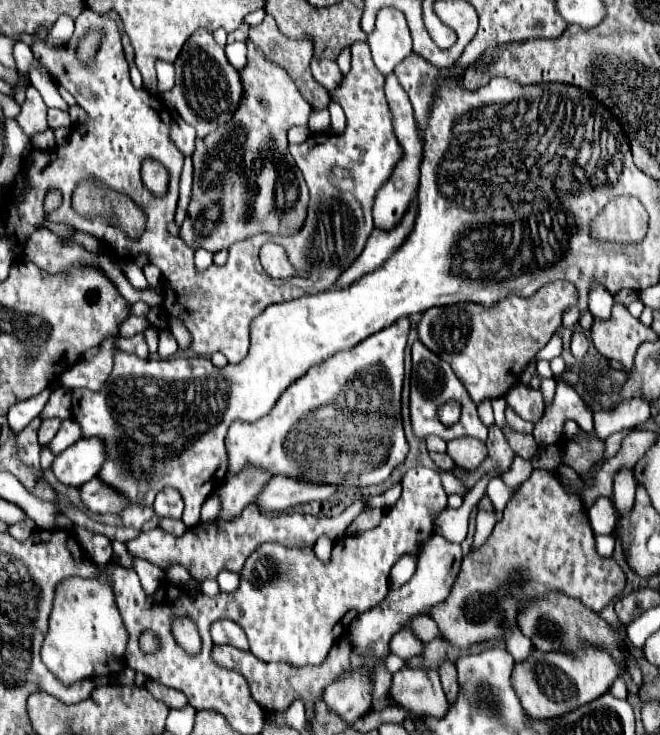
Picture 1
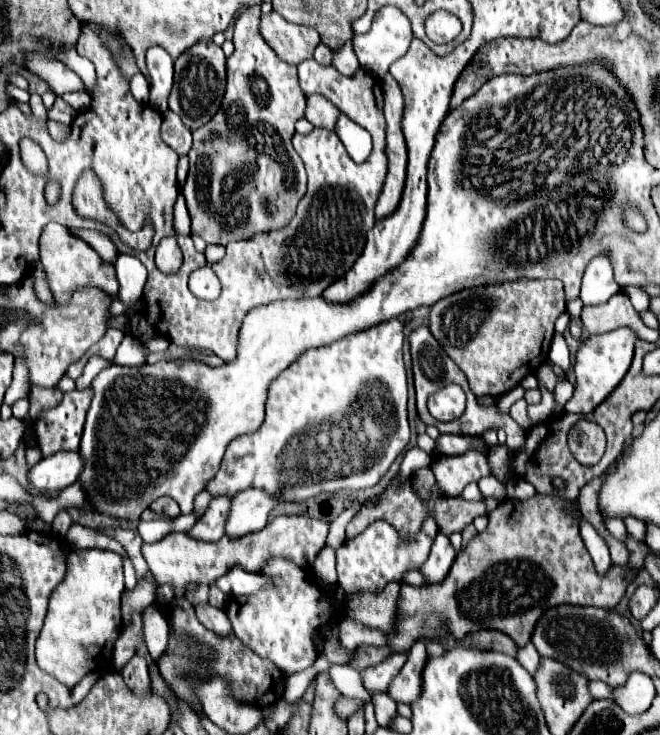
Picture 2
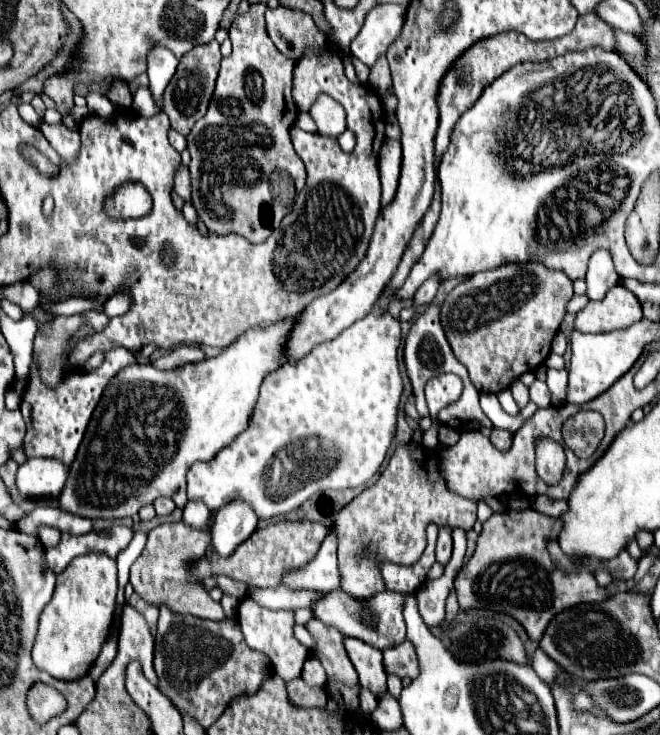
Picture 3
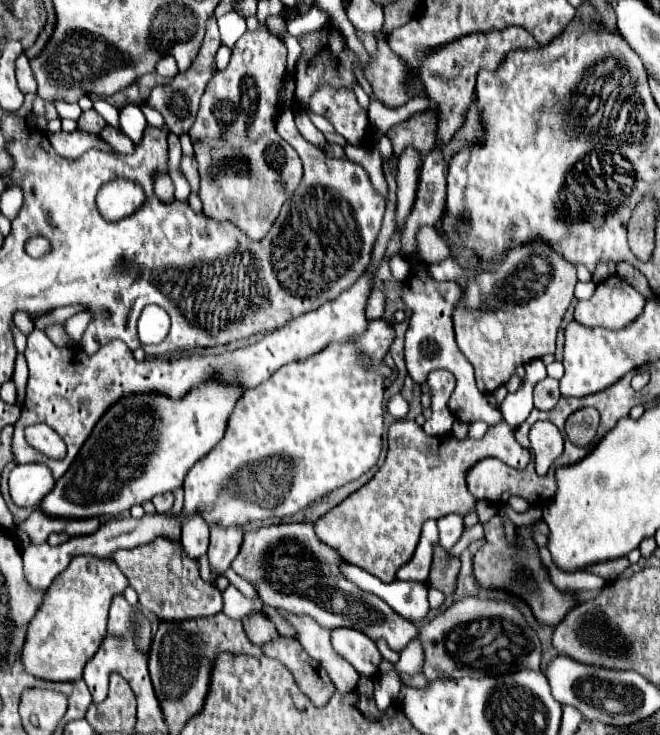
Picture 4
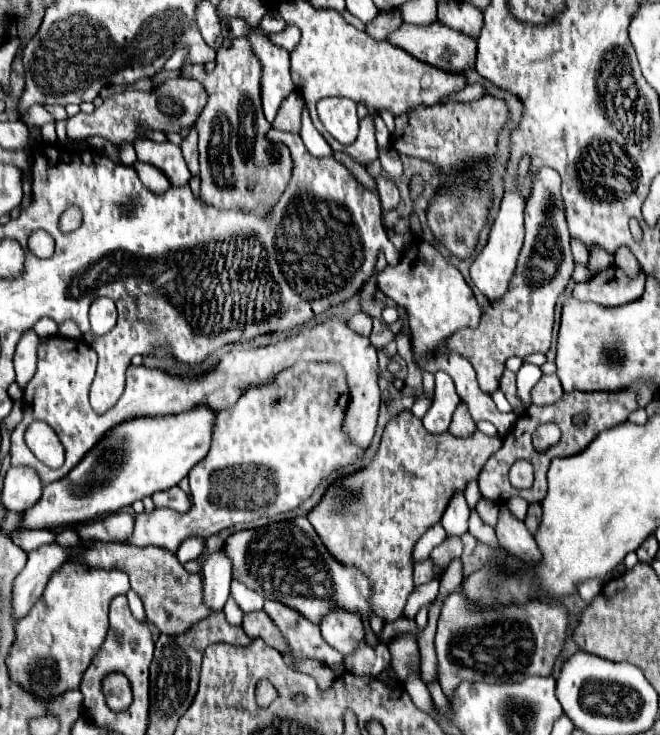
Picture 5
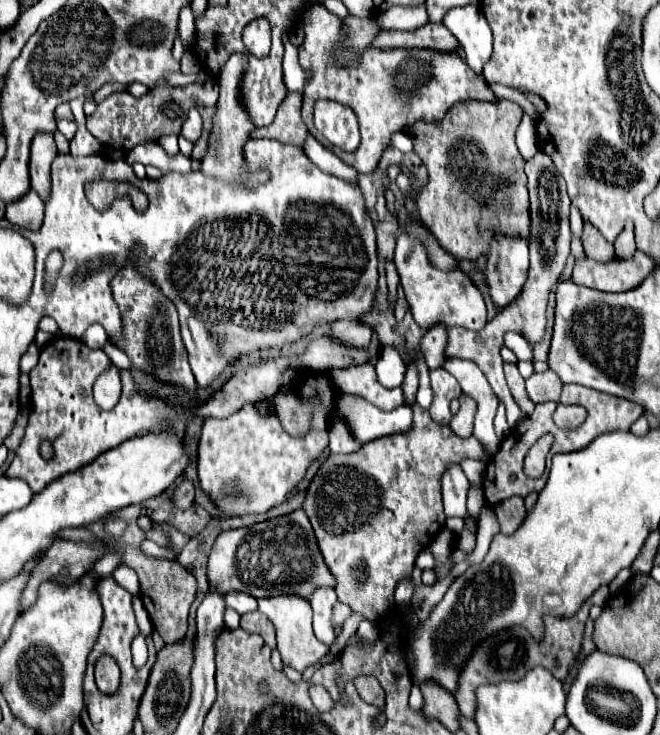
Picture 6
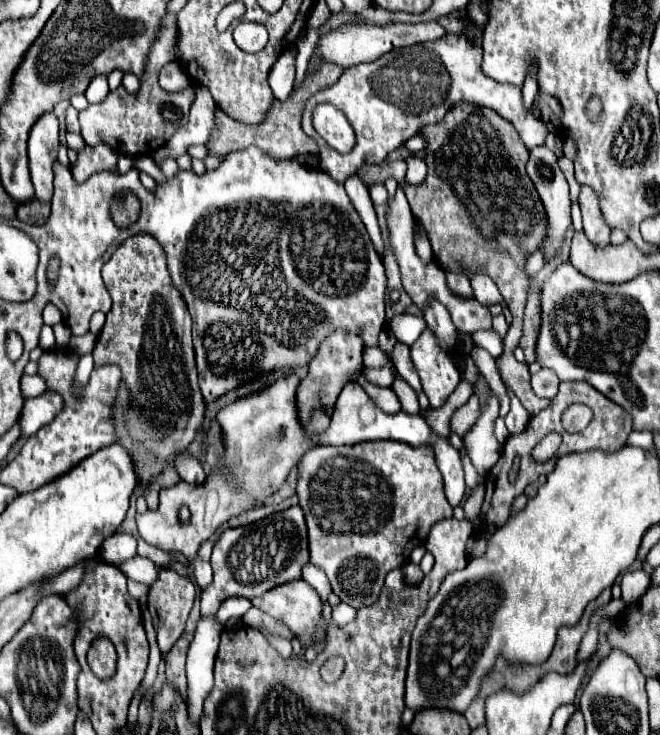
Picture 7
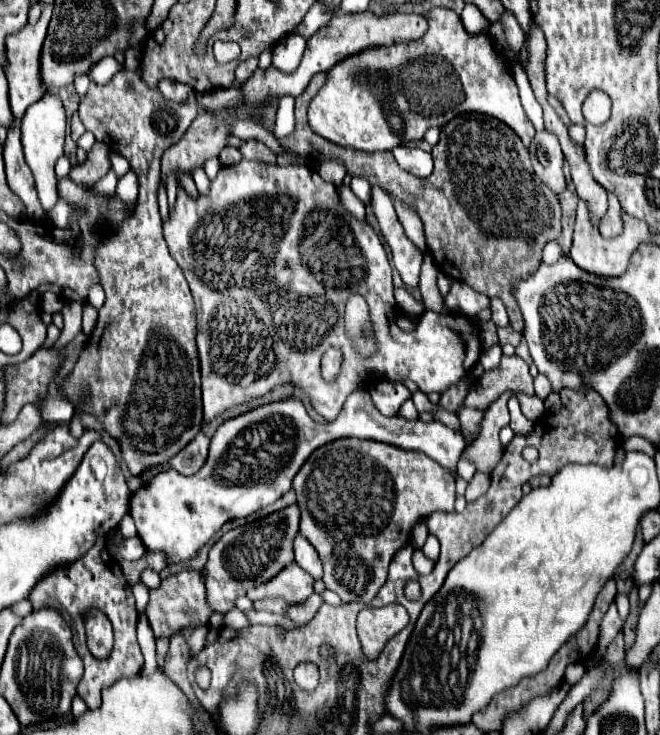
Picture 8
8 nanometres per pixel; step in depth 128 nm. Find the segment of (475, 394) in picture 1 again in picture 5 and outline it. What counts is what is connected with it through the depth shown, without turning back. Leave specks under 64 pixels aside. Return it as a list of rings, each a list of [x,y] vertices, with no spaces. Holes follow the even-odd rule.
[[[536,170],[524,216],[526,240],[508,294],[484,310],[478,328],[460,328],[444,344],[444,350],[458,352],[470,360],[478,374],[478,384],[486,394],[494,394],[500,388],[500,376],[508,356],[524,356],[524,350],[546,352],[550,348],[556,298],[566,288],[574,270],[570,234],[560,192],[560,174],[556,170]]]

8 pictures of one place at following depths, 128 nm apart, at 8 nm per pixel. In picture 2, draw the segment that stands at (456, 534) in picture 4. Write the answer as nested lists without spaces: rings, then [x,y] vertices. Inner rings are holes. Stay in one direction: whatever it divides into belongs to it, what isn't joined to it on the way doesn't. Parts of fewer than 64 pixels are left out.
[[[438,534],[434,544],[432,544],[432,550],[430,550],[430,556],[428,560],[424,562],[424,566],[420,568],[420,572],[426,576],[428,584],[436,584],[436,582],[442,582],[452,566],[456,558],[456,552],[448,540],[448,536],[444,534]]]

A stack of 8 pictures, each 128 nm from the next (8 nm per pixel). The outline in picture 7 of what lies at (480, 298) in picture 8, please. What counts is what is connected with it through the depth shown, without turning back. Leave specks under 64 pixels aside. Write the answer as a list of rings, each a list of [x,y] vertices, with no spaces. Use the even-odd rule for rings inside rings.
[[[446,272],[446,278],[448,278],[448,288],[460,296],[460,298],[474,298],[474,290],[472,290],[472,284],[466,276],[462,274],[456,274],[456,272]]]

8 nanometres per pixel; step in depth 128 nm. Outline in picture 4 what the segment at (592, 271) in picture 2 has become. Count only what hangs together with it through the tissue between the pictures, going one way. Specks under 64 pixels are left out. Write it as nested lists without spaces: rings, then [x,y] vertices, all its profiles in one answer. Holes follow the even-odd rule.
[[[600,262],[600,264],[596,266],[596,272],[592,274],[592,280],[598,284],[598,282],[602,282],[604,278],[612,276],[614,272],[616,272],[616,266],[614,266],[614,262]]]

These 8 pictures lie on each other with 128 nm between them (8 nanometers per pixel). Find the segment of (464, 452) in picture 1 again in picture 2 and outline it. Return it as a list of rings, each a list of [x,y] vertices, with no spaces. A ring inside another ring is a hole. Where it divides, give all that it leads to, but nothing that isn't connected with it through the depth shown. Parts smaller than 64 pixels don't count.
[[[440,434],[436,440],[436,448],[440,454],[460,454],[472,446],[470,436],[454,436],[454,434]]]

